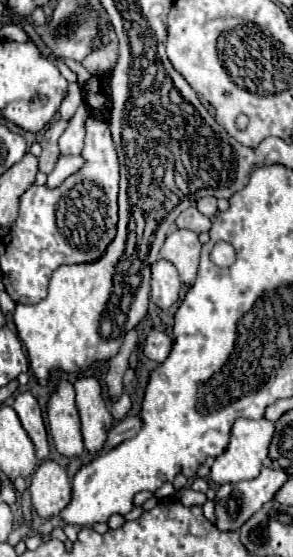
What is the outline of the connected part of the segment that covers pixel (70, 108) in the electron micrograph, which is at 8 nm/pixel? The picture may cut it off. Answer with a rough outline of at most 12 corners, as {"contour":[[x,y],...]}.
{"contour":[[69,82],[60,105],[60,117],[68,121],[81,105],[81,89]]}

